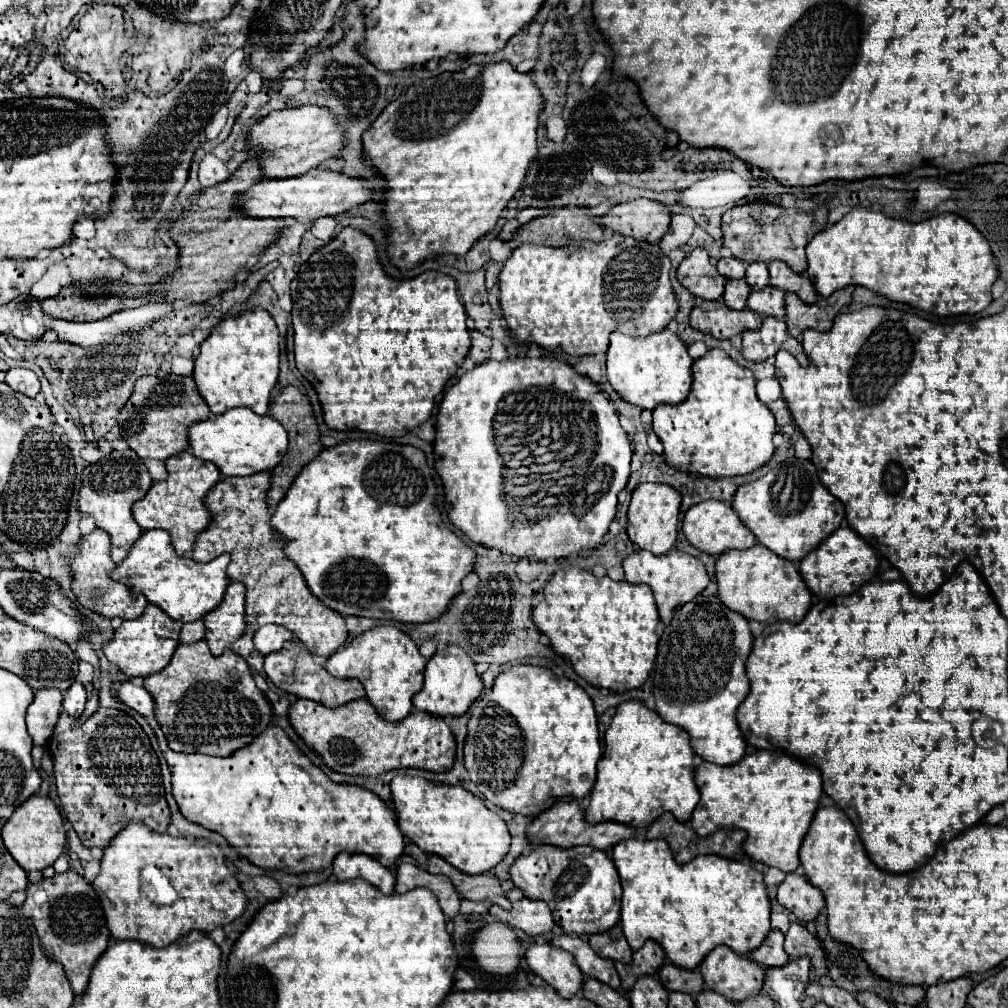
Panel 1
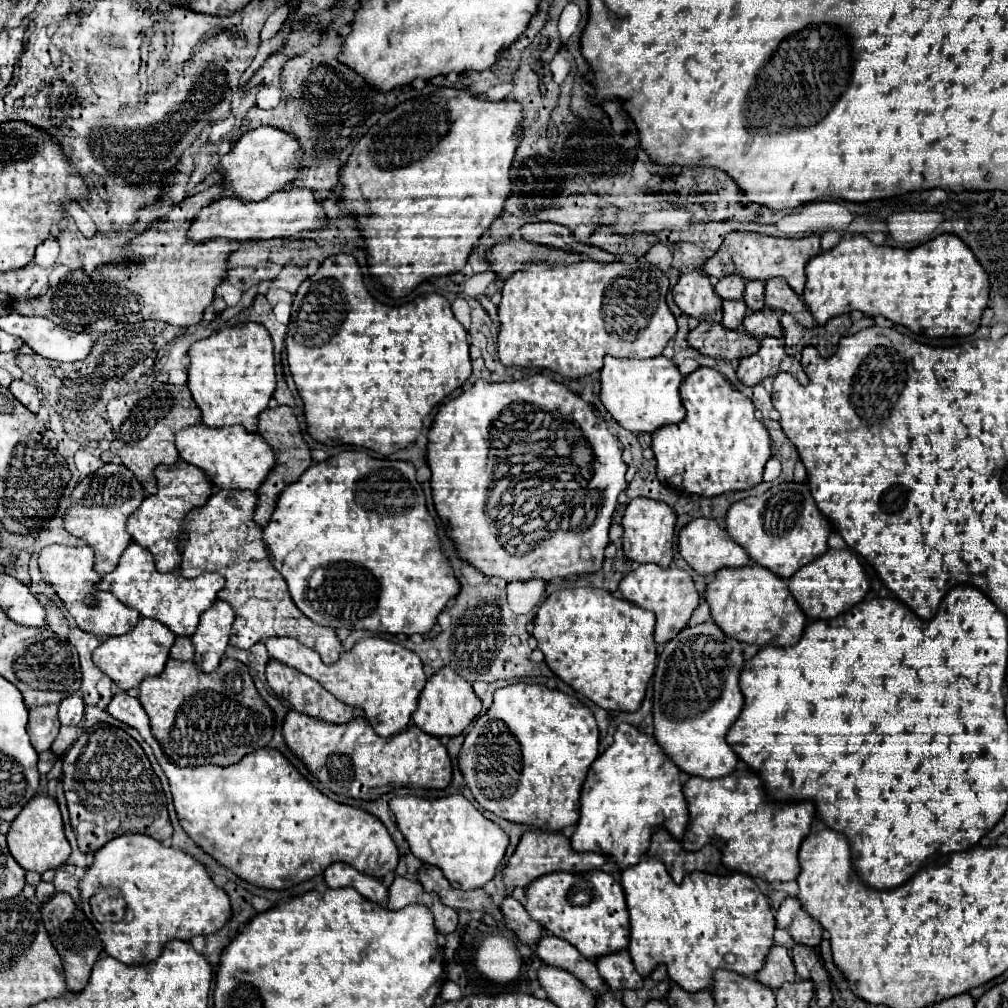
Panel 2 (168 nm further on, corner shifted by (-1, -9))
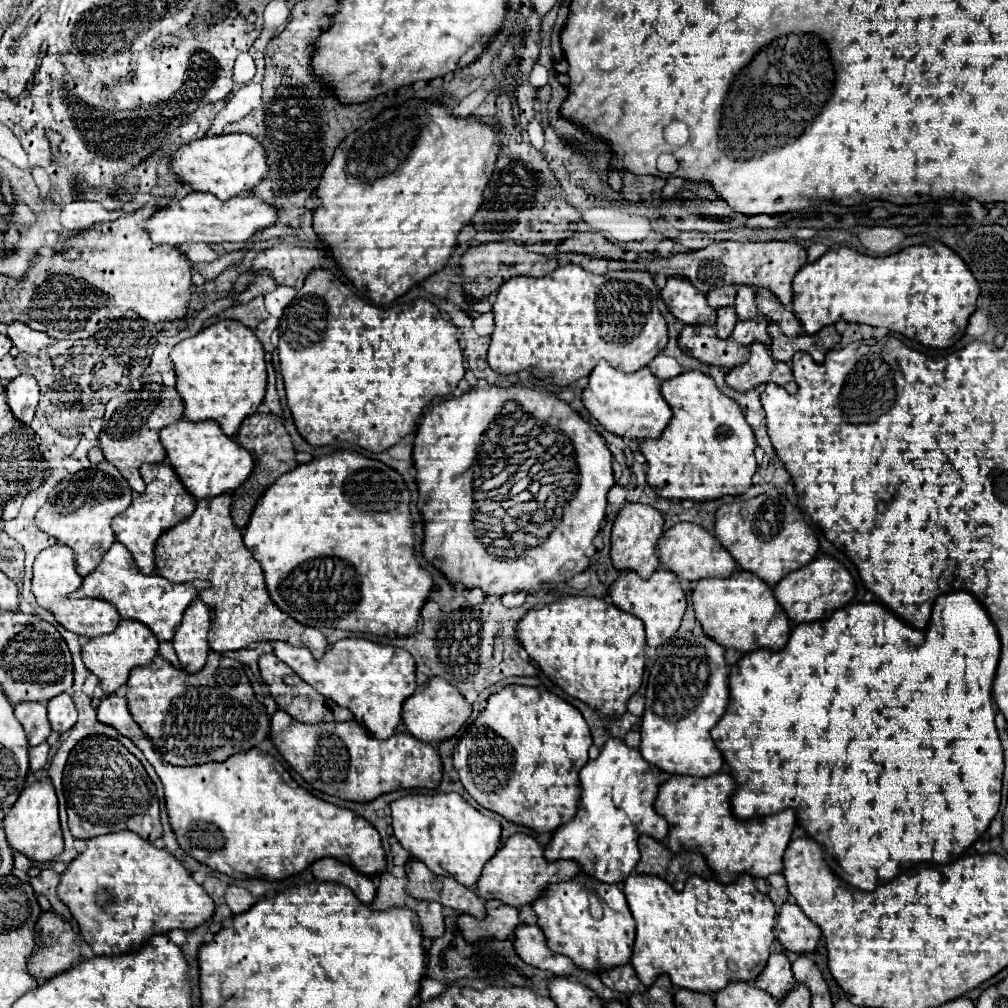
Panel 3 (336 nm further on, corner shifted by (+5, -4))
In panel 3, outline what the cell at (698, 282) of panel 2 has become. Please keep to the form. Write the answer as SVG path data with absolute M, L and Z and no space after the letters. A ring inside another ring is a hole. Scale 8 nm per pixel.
M668 278L666 286L660 292L668 310L682 324L714 324L716 310L708 306L706 296L698 292L688 280Z

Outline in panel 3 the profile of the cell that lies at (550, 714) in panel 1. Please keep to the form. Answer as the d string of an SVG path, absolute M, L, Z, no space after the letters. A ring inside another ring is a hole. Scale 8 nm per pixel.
M506 686L492 694L484 712L468 726L454 750L454 768L466 792L486 810L492 810L506 820L528 826L534 832L554 832L570 822L578 810L580 778L578 772L588 762L592 736L582 714L552 692L542 692L530 686Z

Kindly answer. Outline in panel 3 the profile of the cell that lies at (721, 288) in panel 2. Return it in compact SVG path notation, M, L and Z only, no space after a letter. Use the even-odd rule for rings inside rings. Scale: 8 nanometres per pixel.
M722 286L722 288L714 288L706 300L708 304L718 310L718 308L724 308L724 306L732 306L734 304L734 298L736 298L736 286Z

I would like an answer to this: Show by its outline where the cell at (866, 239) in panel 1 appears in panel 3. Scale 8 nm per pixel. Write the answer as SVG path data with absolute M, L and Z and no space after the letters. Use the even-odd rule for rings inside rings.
M944 244L910 246L906 250L900 250L898 254L890 254L888 258L870 258L850 248L840 248L836 252L826 252L814 264L806 264L794 276L792 286L792 312L798 316L806 334L816 334L824 326L844 320L854 324L884 326L890 332L898 332L928 348L950 348L964 336L968 318L974 314L976 300L980 294L978 282L964 266L962 258L958 258L956 252L950 252L950 248L946 248Z

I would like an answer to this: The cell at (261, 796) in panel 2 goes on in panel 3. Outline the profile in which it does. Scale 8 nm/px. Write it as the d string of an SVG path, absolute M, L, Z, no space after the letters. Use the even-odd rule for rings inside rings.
M116 694L106 696L98 708L98 720L102 724L116 728L122 736L128 736L142 750L146 760L154 766L158 778L164 784L166 810L168 810L172 832L176 834L180 848L188 852L194 860L206 864L208 868L222 872L226 876L238 878L238 880L246 880L246 878L282 880L292 874L300 874L314 860L328 856L328 858L338 858L346 864L352 864L358 872L366 876L382 874L386 870L386 854L382 850L376 828L362 816L354 814L352 810L318 800L316 796L306 792L302 786L298 786L292 780L292 776L284 770L280 762L276 766L274 756L258 748L252 748L250 752L230 756L230 760L226 762L210 762L210 764L200 764L200 766L190 766L190 768L170 766L154 750L150 740L142 736L142 730L138 728L138 724L128 712L126 698L116 696Z

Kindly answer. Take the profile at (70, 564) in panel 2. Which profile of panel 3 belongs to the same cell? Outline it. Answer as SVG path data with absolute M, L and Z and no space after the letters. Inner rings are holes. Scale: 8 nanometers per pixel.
M54 544L36 556L32 592L36 596L38 606L52 612L58 624L62 624L66 630L70 630L78 636L96 638L96 636L114 632L114 628L120 622L120 614L112 604L106 604L104 600L90 600L90 598L84 598L84 600L68 598L68 594L72 594L80 584L82 584L82 578L78 576L76 568L74 568L74 554L64 544Z

